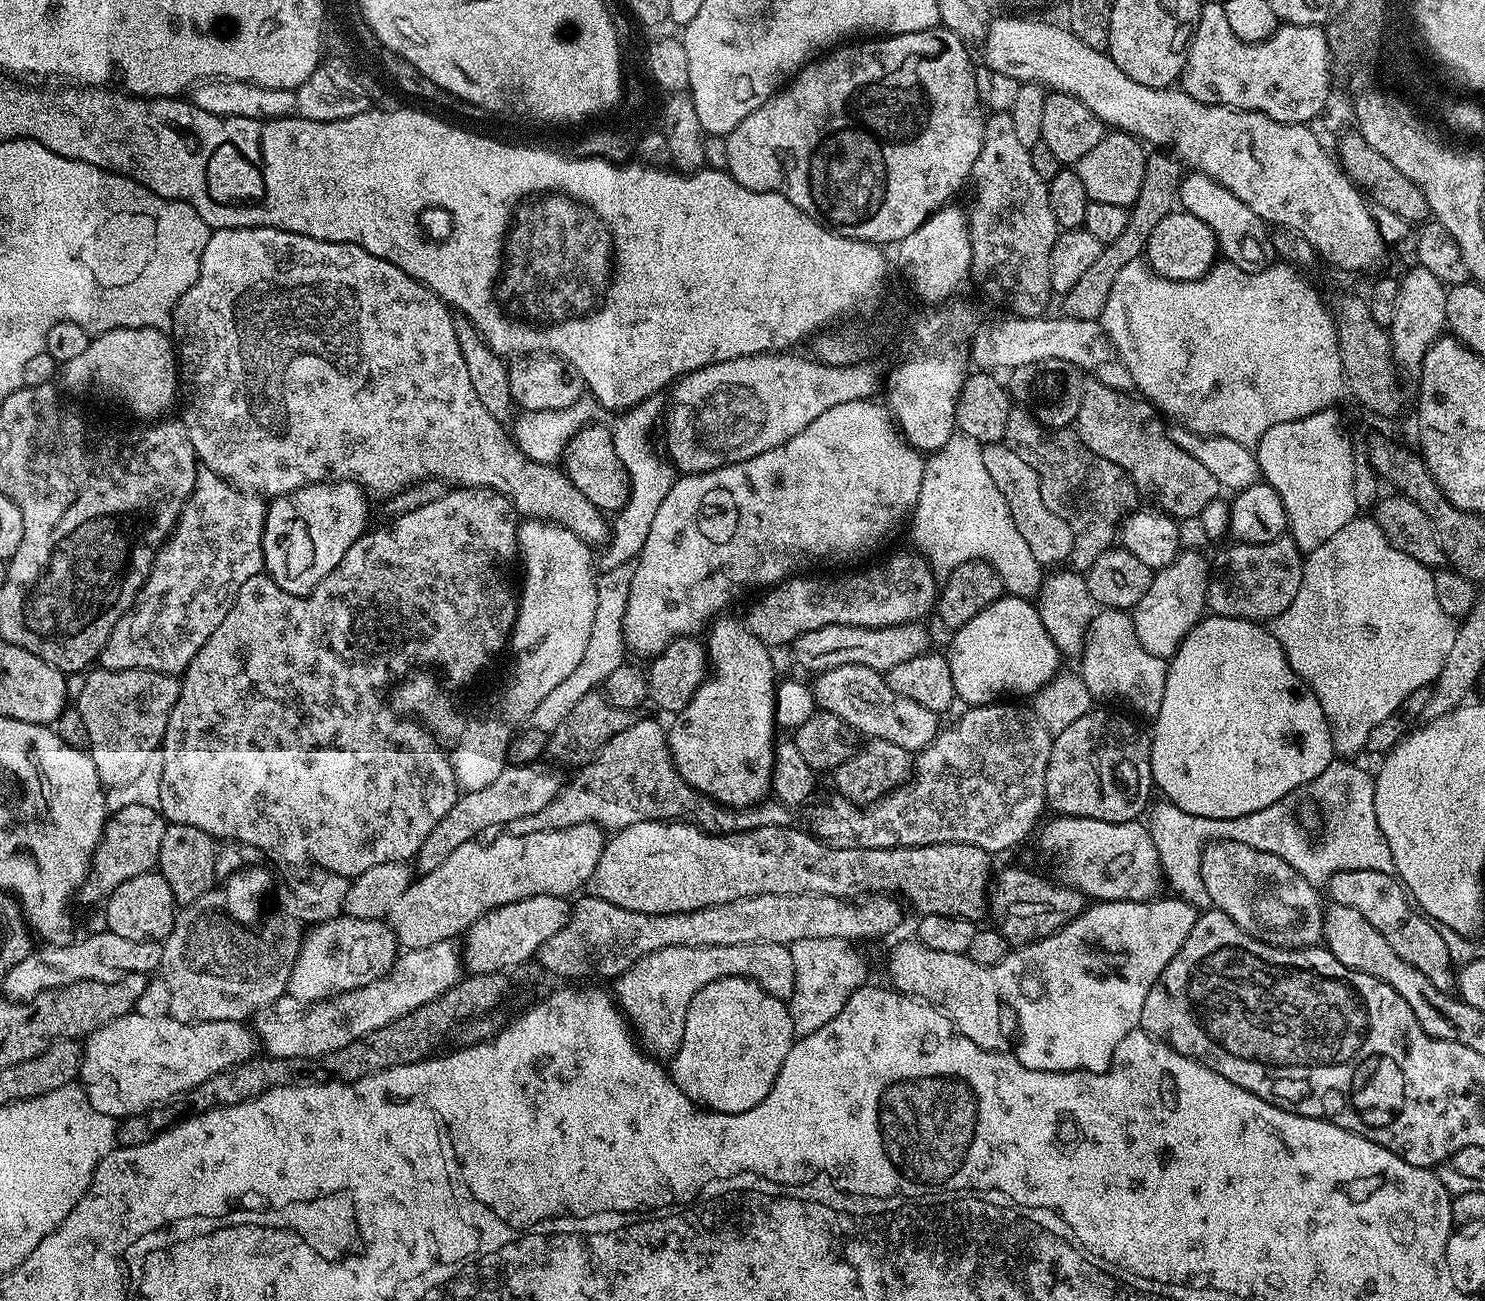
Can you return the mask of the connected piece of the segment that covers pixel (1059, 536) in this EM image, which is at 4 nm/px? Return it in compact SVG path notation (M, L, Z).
M1003 442L983 445L982 462L986 465L990 478L994 478L994 486L998 486L1002 498L1006 498L1006 506L1010 506L1010 518L1014 518L1014 526L1018 526L1018 534L1022 534L1026 546L1030 546L1030 554L1034 554L1034 558L1042 566L1063 565L1060 563L1064 559L1065 563L1073 555L1072 532L1070 526L1066 526L1066 522L1062 522L1062 518L1058 518L1054 510L1046 506L1046 501L1042 498L1042 486L1038 482L1038 474L1034 474L1029 464L1022 462L1022 458L1018 458L1018 454L1014 454L1014 450L1010 450Z

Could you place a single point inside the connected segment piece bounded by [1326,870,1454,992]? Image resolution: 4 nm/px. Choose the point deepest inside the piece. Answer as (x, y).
(1381, 899)

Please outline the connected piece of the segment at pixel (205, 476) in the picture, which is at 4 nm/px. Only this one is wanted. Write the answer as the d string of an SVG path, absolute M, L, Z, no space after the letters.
M197 471L196 485L190 498L182 506L180 517L176 520L176 525L170 533L170 539L157 554L156 561L152 563L150 574L146 578L142 590L136 595L136 600L130 606L130 610L114 626L106 646L100 652L99 663L110 670L134 670L137 668L138 670L154 670L169 674L183 673L188 663L194 658L194 654L198 654L198 650L202 650L202 646L206 646L206 638L210 638L210 634L214 634L214 630L218 630L218 626L222 626L222 618L226 618L226 614L230 614L230 606L234 606L236 591L242 586L242 582L246 582L246 578L258 576L264 572L264 551L261 542L264 537L265 511L265 497L258 496L255 492L244 492L241 488L235 488L233 484L226 483L223 478L213 472Z

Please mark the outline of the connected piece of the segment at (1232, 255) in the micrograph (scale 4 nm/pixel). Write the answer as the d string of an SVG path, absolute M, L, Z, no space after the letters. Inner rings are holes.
M1195 170L1189 171L1180 182L1178 204L1183 211L1194 214L1194 218L1202 218L1202 222L1206 222L1206 226L1214 232L1221 257L1227 263L1247 273L1261 273L1276 262L1267 223L1256 215L1250 206L1246 206L1240 198L1230 193L1230 190L1222 187L1217 180L1211 180L1206 174Z

